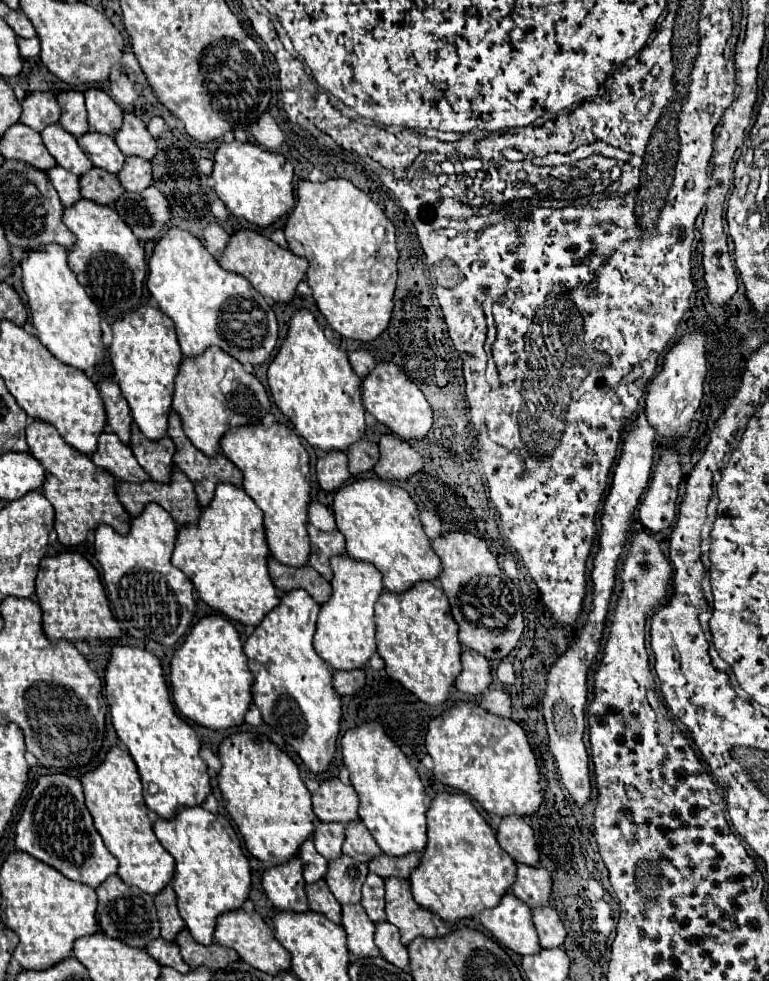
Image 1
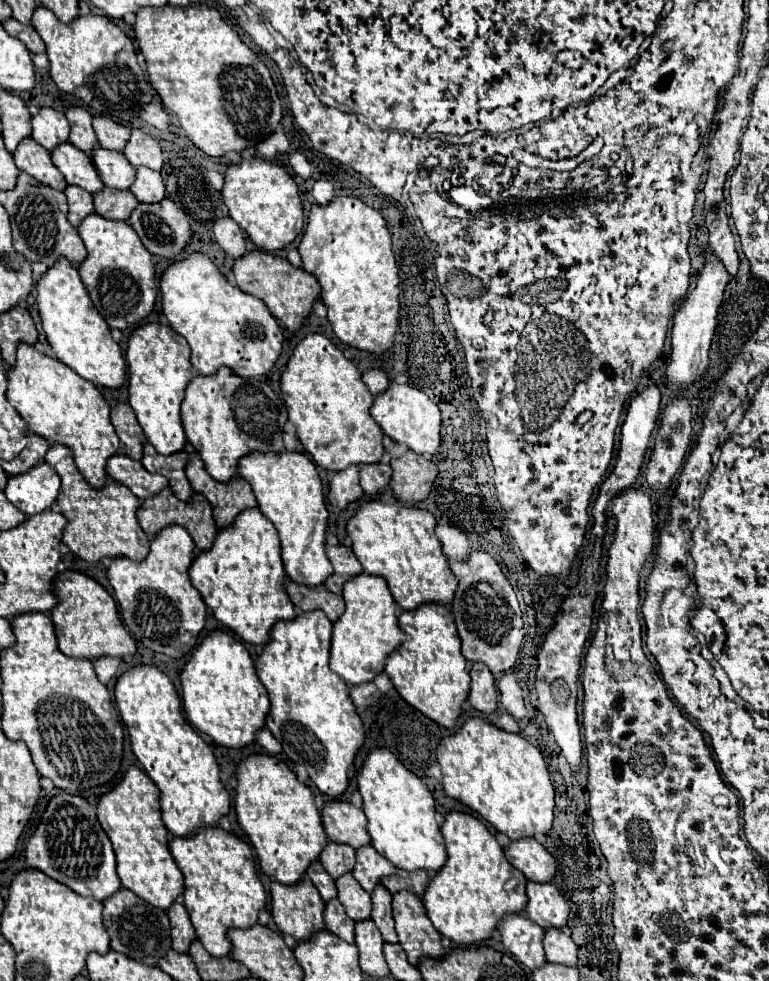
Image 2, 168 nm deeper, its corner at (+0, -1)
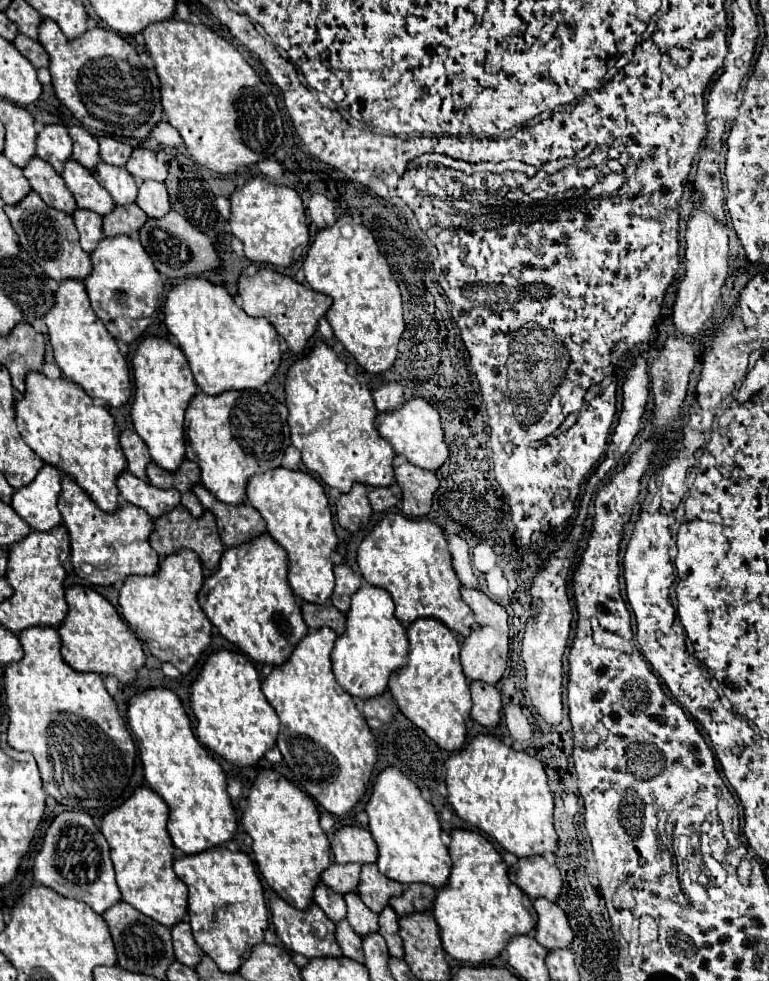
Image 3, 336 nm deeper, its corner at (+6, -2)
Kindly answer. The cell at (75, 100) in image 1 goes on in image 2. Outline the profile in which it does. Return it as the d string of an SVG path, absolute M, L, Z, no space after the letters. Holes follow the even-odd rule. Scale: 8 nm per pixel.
M68 108L66 110L66 118L70 122L70 142L80 148L82 152L90 154L96 146L98 146L98 140L96 140L96 134L94 134L94 128L92 128L92 116L86 108Z

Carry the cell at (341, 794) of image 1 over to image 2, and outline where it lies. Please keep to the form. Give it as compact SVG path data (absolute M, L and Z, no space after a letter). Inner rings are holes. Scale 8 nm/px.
M328 802L322 808L322 824L328 838L336 844L348 844L352 848L370 844L364 812L348 802Z

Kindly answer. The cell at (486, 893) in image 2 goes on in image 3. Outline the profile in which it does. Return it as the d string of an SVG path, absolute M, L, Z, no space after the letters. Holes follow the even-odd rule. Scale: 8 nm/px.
M454 829L450 833L448 851L452 857L452 871L448 877L448 885L440 887L436 893L432 915L440 927L440 939L444 951L450 953L456 961L462 961L466 965L482 965L488 959L500 955L510 937L518 933L530 933L536 925L536 911L532 907L532 899L526 897L522 889L518 889L508 879L508 865L486 837L468 829Z

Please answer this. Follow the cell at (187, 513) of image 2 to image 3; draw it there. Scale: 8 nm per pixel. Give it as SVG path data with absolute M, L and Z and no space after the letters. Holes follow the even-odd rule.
M182 505L170 509L168 513L164 513L162 517L156 517L154 519L154 529L150 533L150 545L152 549L160 555L160 559L164 559L166 555L174 553L176 549L180 547L186 547L186 549L192 549L198 553L202 565L208 569L208 571L214 571L218 567L218 561L220 561L220 555L224 551L224 545L220 541L220 535L218 535L218 529L216 529L216 521L214 521L214 515L210 511L204 511L202 517L192 517Z

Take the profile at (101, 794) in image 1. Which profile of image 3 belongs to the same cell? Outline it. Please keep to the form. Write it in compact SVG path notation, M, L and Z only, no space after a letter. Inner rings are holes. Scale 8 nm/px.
M136 787L134 793L116 809L100 819L100 831L110 845L110 857L116 869L116 883L122 901L130 903L140 913L152 917L164 927L184 919L188 907L188 889L172 869L174 845L166 831L168 805L148 787Z

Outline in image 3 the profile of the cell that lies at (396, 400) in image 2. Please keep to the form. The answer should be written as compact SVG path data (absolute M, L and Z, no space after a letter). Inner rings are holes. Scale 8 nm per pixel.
M412 397L412 399L404 401L404 405L400 405L394 411L378 413L374 419L374 427L392 445L394 453L402 453L410 463L414 463L422 469L436 471L448 457L448 445L444 443L444 431L440 425L440 415L422 397Z

